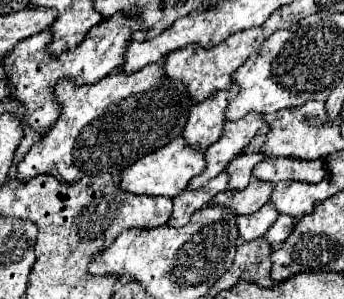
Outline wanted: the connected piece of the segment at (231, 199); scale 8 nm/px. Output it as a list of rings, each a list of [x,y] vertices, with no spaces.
[[[255,179],[241,191],[221,191],[217,197],[213,197],[211,205],[225,205],[233,209],[237,215],[253,213],[261,209],[265,203],[269,203],[273,189],[275,189],[275,183]]]

